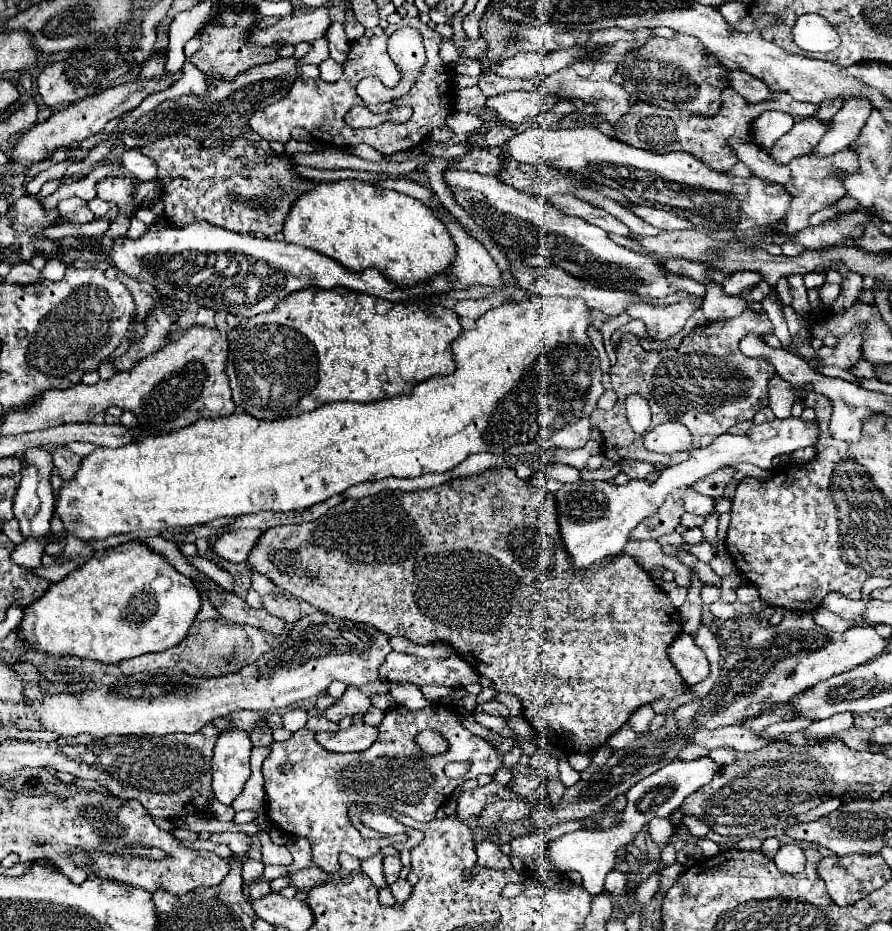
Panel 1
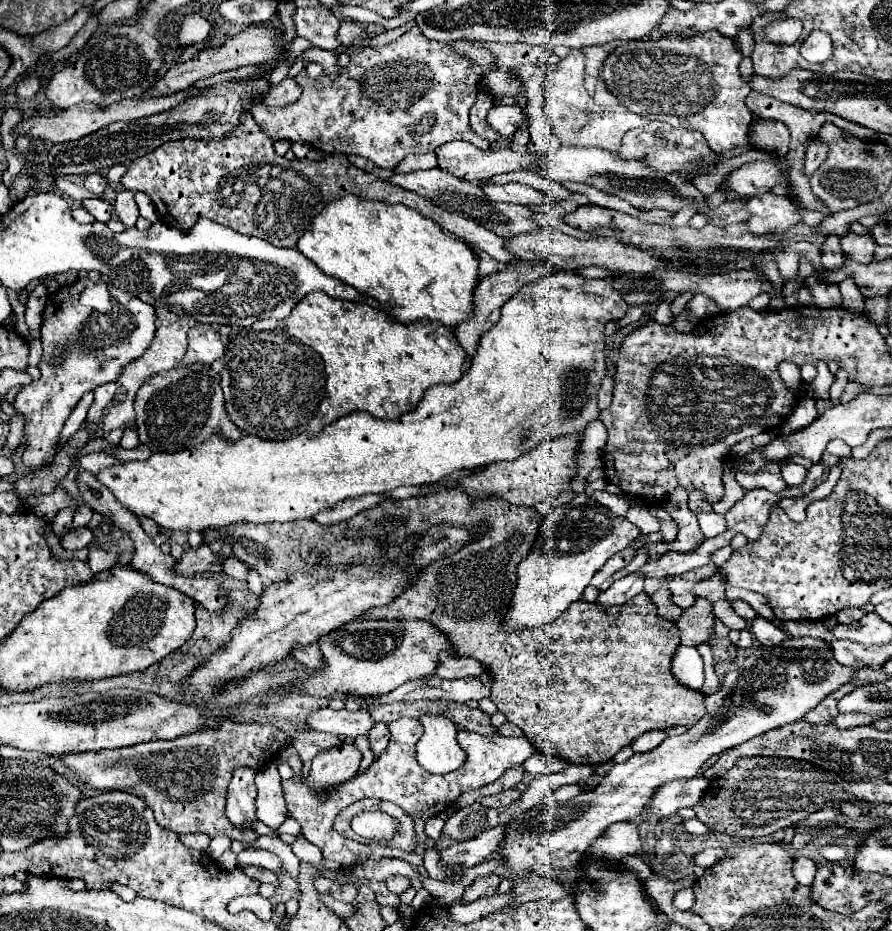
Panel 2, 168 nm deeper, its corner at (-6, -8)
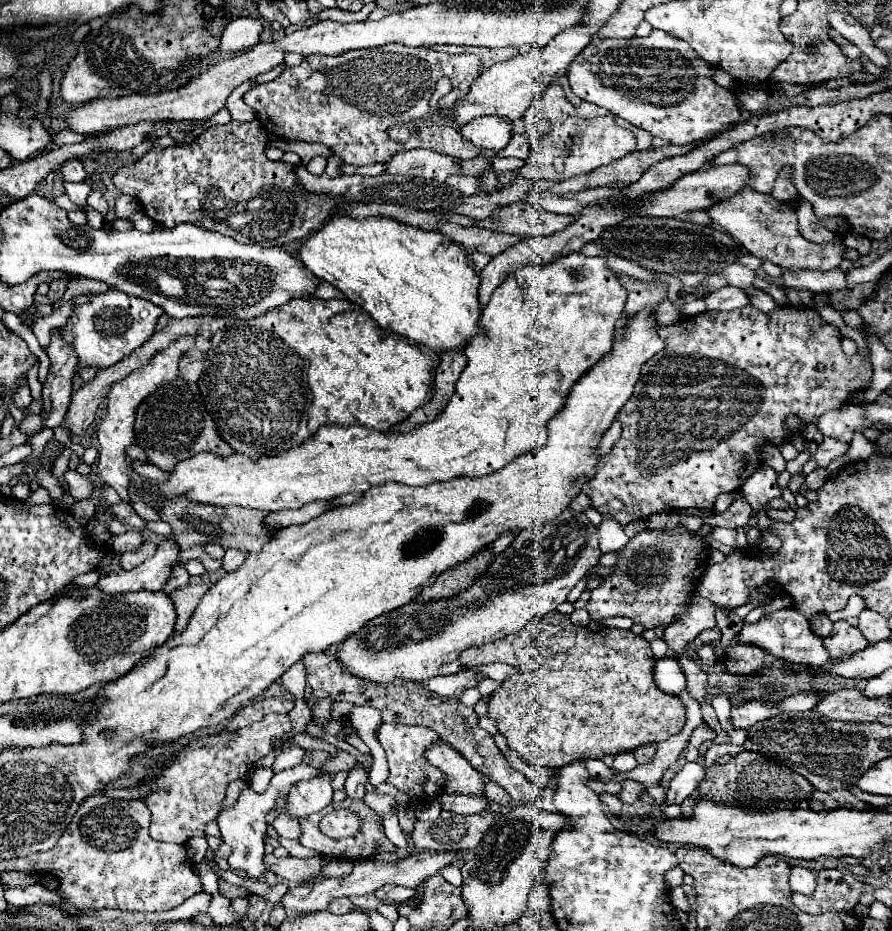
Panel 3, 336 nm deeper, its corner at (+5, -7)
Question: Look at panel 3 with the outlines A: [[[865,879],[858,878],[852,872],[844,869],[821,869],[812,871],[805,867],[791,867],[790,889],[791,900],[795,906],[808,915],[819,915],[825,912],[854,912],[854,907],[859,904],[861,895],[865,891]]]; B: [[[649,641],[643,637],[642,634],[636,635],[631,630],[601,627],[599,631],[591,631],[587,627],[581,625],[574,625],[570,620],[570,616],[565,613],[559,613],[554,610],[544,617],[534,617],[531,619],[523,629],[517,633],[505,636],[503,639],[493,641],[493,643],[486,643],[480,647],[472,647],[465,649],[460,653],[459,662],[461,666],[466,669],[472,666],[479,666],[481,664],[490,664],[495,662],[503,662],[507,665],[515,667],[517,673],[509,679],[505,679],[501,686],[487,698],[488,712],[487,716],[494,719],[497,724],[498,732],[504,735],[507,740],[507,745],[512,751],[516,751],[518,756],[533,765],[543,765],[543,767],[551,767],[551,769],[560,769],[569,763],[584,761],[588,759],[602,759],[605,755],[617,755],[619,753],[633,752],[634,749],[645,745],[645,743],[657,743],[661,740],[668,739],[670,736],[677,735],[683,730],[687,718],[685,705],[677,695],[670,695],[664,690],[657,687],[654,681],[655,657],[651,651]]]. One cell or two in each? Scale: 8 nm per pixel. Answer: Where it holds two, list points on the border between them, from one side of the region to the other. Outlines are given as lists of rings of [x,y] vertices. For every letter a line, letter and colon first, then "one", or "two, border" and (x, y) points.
A: two, border (818, 872), (815, 875), (815, 887), (811, 893), (792, 892)
B: one

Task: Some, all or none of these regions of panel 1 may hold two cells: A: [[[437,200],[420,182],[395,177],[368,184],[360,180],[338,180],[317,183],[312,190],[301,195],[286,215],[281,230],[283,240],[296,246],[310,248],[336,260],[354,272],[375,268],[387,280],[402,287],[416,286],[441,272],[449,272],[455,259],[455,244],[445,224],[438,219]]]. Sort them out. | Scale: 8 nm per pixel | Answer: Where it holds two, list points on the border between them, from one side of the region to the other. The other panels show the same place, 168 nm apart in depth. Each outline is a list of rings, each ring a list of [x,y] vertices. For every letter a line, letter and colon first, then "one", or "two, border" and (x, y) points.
A: two, border (376, 185), (405, 193), (419, 199), (435, 210)

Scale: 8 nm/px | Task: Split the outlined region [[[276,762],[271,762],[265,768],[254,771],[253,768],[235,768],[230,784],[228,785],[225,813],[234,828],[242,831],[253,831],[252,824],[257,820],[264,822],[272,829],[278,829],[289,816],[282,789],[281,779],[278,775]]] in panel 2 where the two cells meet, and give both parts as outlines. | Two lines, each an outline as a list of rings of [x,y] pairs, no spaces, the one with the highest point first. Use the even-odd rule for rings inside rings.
[[[271,762],[265,768],[255,771],[257,817],[272,829],[278,829],[289,816],[276,765],[276,762]]]
[[[235,768],[230,784],[228,785],[225,813],[234,828],[242,831],[253,831],[252,824],[257,817],[257,788],[255,785],[255,771],[253,768]]]

